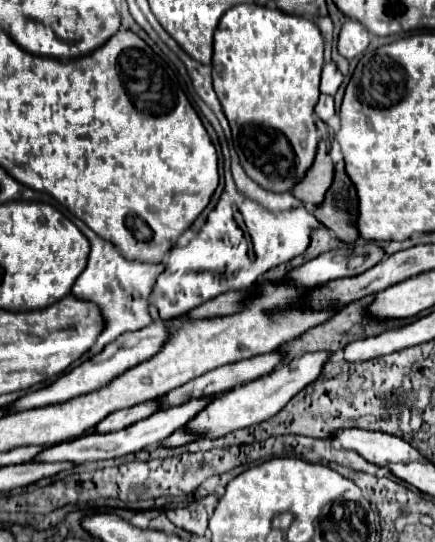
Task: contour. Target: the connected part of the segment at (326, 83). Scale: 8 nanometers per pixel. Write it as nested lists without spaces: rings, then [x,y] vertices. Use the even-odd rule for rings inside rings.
[[[327,62],[321,72],[321,92],[333,96],[341,86],[341,82],[343,82],[343,74],[337,70],[335,62]]]

